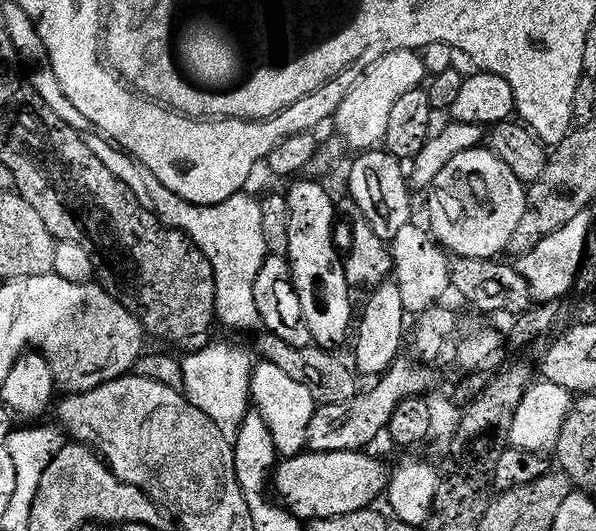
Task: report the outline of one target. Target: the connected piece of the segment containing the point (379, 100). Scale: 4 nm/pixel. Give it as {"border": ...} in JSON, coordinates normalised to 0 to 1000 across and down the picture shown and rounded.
{"border":[[[661,94],[628,124],[609,136],[597,160],[586,169],[581,185],[567,200],[560,220],[560,235],[570,250],[569,262],[596,282],[624,282],[643,266],[648,230],[654,230],[654,207],[668,185],[688,177],[688,169],[706,164],[713,156],[715,137],[703,96]]]}

